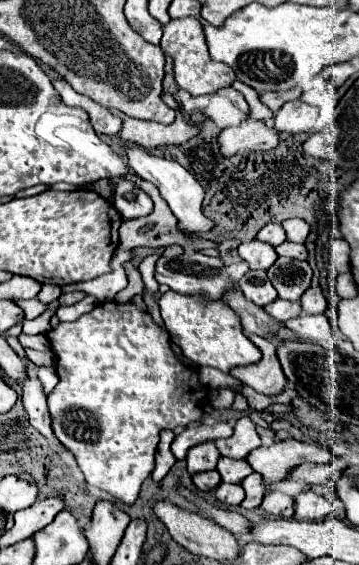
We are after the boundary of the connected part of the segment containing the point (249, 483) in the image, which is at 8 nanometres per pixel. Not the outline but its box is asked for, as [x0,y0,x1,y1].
[241,473,267,509]

